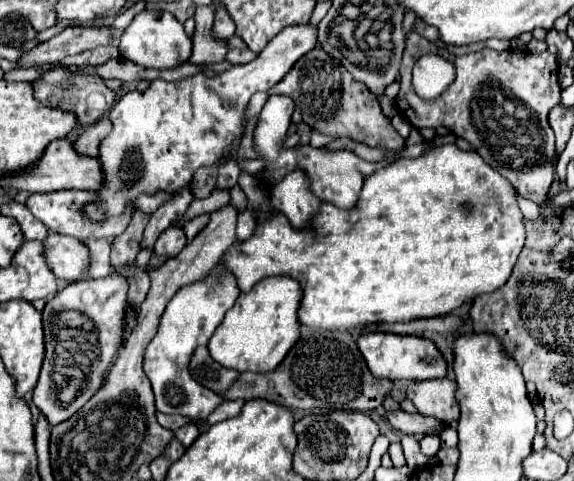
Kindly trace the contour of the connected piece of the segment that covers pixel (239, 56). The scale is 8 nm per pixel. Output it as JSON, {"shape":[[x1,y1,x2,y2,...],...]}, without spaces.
{"shape":[[232,48,232,50,228,52,228,60,230,60,232,64,246,64,246,62,250,62,254,56,256,56,256,54,252,54,250,50,236,50,236,48]]}

